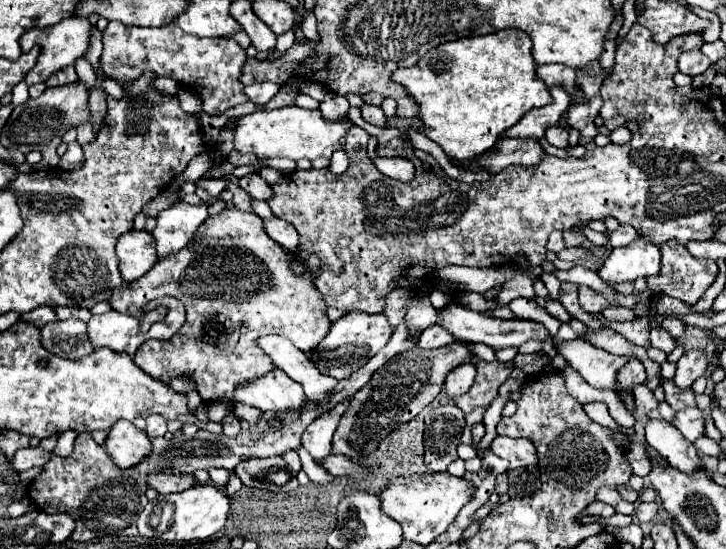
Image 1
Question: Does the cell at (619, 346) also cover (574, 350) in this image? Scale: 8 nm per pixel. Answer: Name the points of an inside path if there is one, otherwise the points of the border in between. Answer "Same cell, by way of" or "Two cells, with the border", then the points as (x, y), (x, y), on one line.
Two cells, with the border (587, 339), (591, 345), (600, 347), (613, 355), (630, 358)

